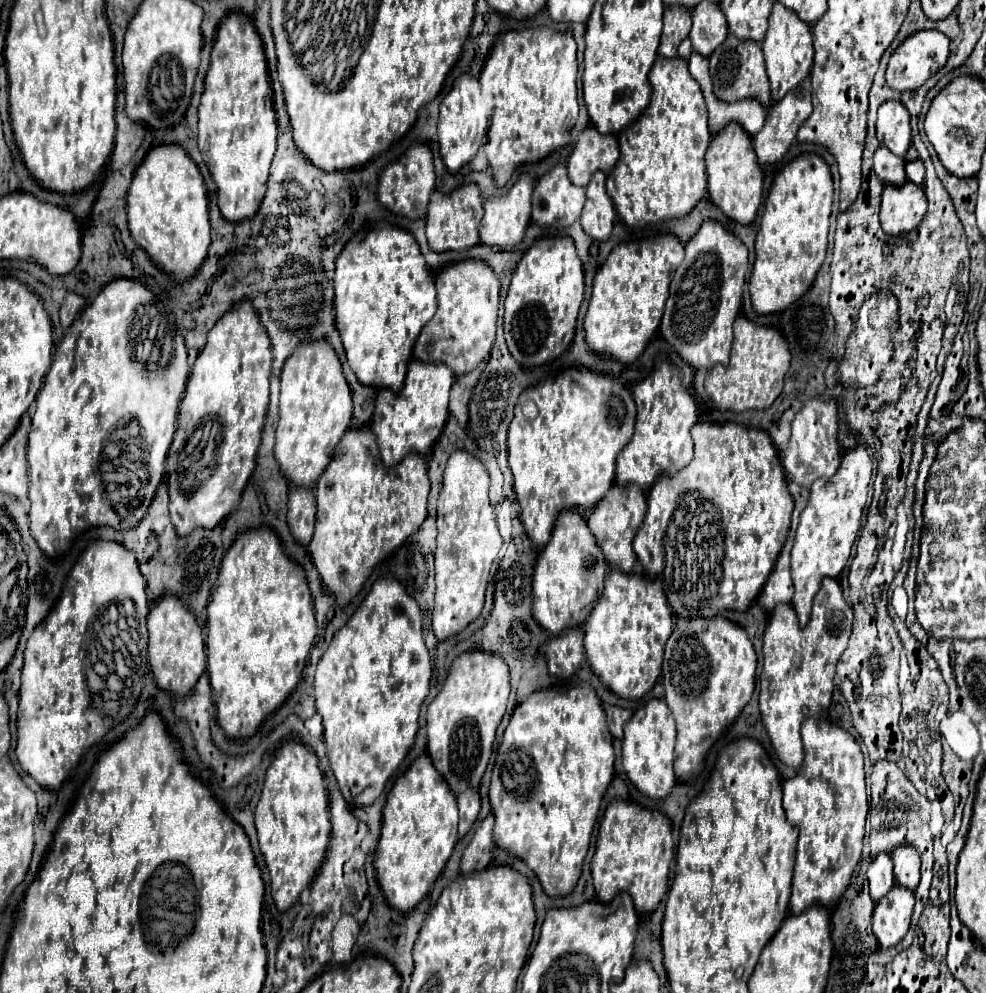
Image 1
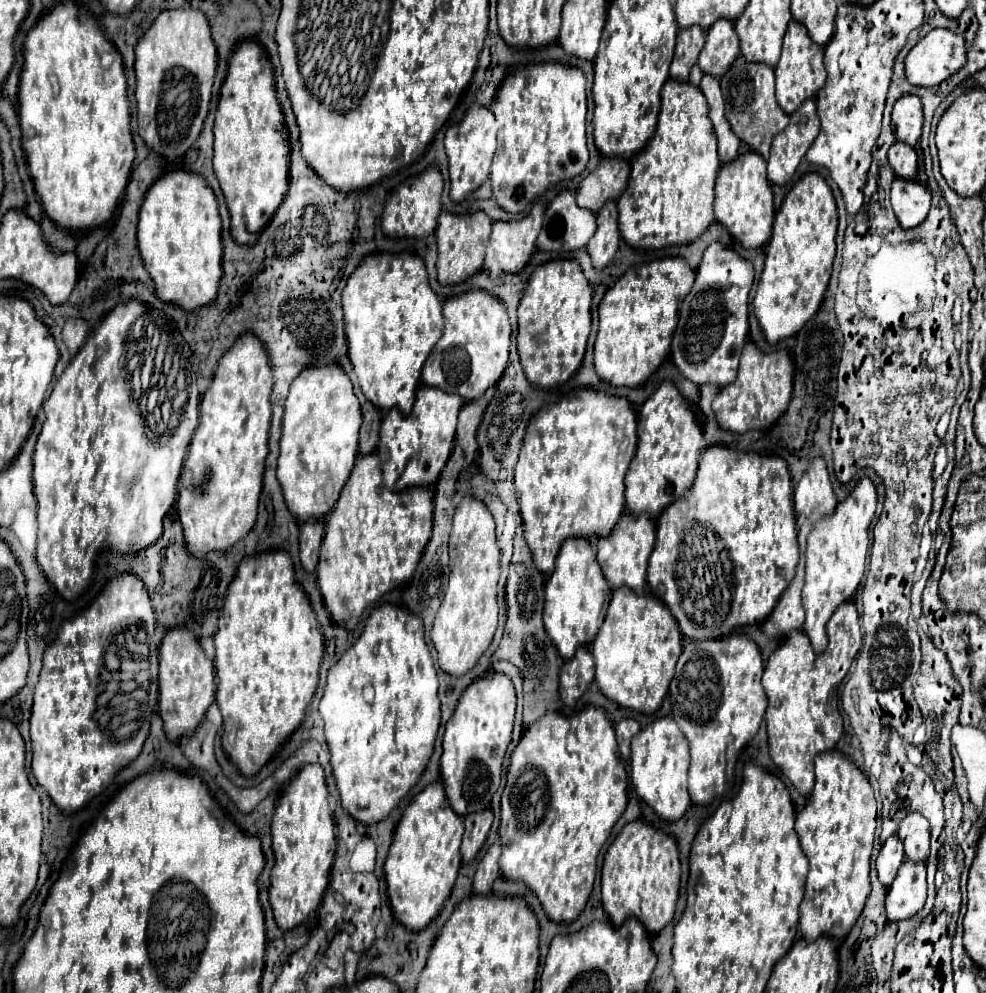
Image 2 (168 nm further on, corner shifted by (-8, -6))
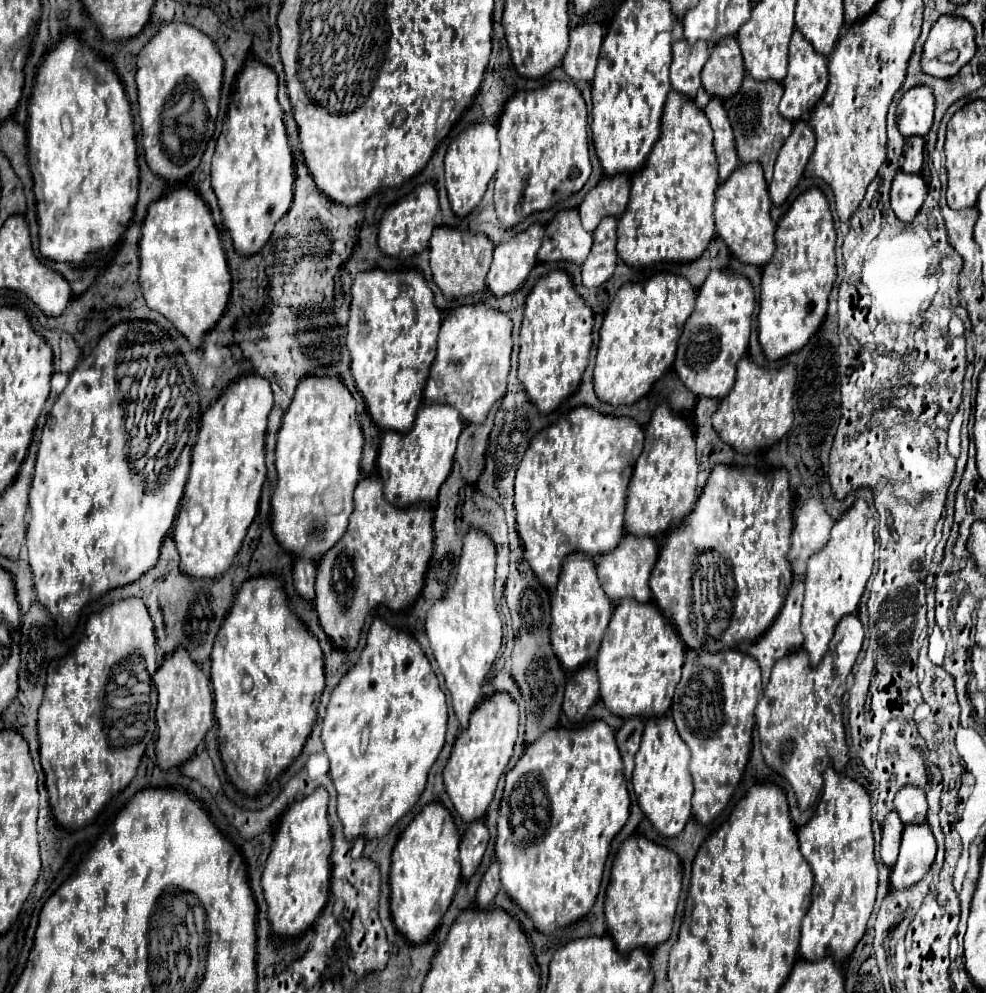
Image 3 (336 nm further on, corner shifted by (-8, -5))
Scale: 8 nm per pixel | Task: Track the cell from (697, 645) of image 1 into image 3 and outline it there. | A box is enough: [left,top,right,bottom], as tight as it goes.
[672,649,762,825]

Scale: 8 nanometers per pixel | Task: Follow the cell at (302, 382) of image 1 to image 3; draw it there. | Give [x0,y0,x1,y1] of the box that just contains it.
[270,377,362,563]

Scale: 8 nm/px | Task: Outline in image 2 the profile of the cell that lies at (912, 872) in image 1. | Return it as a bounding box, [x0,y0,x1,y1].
[898,814,930,862]

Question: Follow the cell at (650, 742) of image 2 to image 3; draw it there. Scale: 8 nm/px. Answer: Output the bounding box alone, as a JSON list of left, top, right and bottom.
[632,717,694,837]

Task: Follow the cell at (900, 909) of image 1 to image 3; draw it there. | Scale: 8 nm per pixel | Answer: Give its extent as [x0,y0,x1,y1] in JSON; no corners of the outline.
[890,821,936,889]

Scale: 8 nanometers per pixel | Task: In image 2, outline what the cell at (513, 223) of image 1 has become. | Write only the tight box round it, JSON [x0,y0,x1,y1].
[484,204,544,280]

